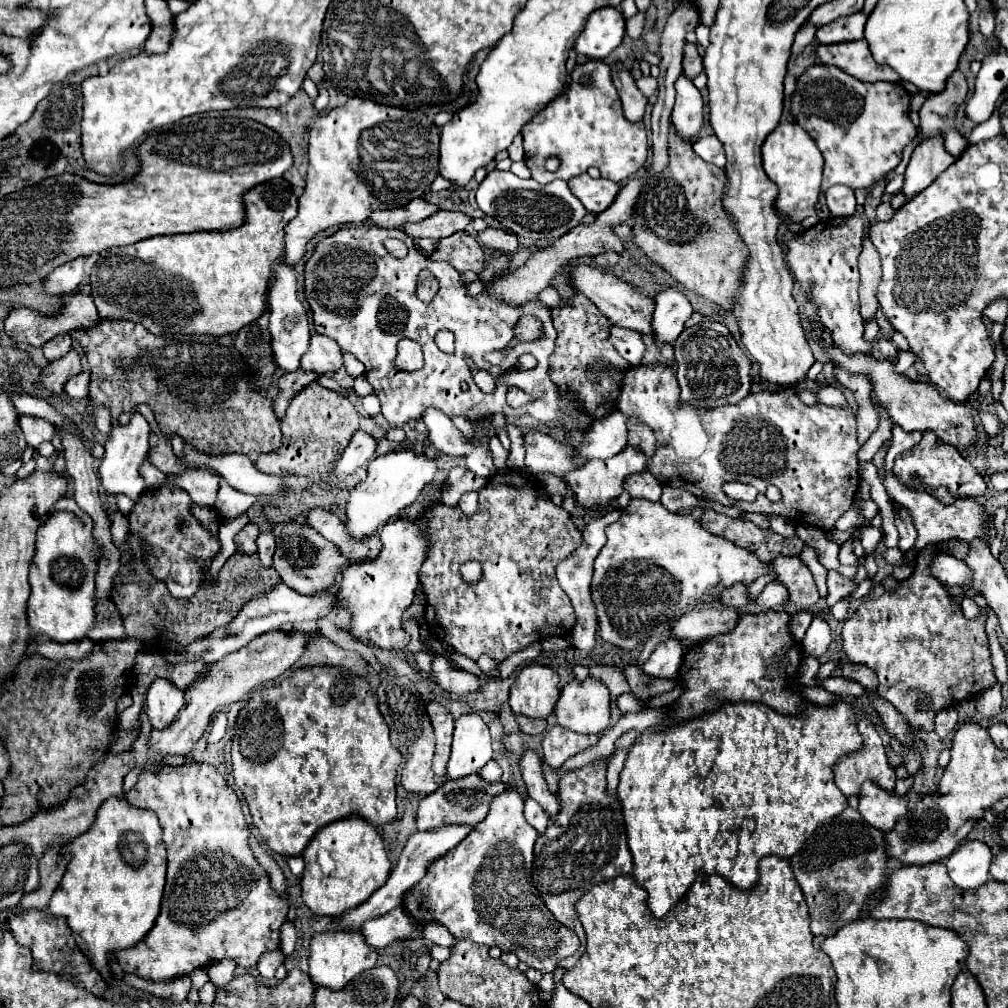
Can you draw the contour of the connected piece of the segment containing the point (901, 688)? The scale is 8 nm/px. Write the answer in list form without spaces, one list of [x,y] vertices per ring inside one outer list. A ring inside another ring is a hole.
[[[931,544],[919,550],[911,578],[901,582],[897,590],[885,590],[881,584],[873,586],[867,600],[863,600],[853,616],[843,624],[843,650],[849,660],[875,670],[879,676],[879,696],[889,700],[903,716],[907,716],[909,724],[919,726],[925,732],[933,730],[933,718],[941,708],[955,706],[959,700],[975,696],[997,682],[991,664],[989,638],[985,634],[987,612],[975,620],[967,620],[947,588],[931,576],[931,560],[939,552],[941,544]]]

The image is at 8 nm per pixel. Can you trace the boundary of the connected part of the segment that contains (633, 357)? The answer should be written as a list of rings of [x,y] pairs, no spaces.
[[[613,326],[611,330],[611,344],[617,348],[617,352],[633,366],[637,366],[645,354],[645,344],[639,332],[623,330],[619,326]]]

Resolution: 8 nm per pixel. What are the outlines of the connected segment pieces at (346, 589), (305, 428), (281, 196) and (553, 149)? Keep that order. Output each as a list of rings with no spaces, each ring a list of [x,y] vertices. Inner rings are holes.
[[[407,520],[385,524],[379,538],[383,542],[379,556],[355,560],[343,570],[343,578],[339,582],[339,608],[349,610],[349,632],[357,640],[373,642],[383,650],[405,648],[411,638],[407,632],[403,632],[401,620],[405,608],[413,602],[413,594],[419,586],[417,570],[423,564],[427,538],[421,528],[413,526],[413,522]]]
[[[311,382],[295,396],[295,400],[291,400],[287,414],[281,420],[281,430],[283,430],[281,450],[261,456],[257,460],[257,468],[261,472],[267,472],[269,476],[295,474],[295,476],[305,476],[311,482],[317,482],[317,472],[331,472],[333,462],[347,446],[341,442],[349,442],[347,436],[355,432],[357,428],[355,418],[359,418],[359,414],[355,406],[349,402],[349,398],[331,388],[323,388],[317,382]]]
[[[285,178],[251,188],[247,220],[241,228],[225,232],[191,232],[139,240],[137,244],[103,252],[91,270],[91,298],[105,320],[133,320],[153,334],[211,334],[225,336],[239,332],[265,312],[265,292],[273,260],[283,250],[283,228],[297,214],[297,196]]]
[[[587,60],[585,64],[575,66],[569,92],[563,98],[555,98],[543,110],[543,114],[535,116],[527,126],[523,126],[521,134],[525,164],[531,170],[531,178],[535,178],[539,184],[569,180],[587,172],[591,166],[599,168],[603,178],[623,182],[625,178],[637,174],[647,160],[645,126],[641,122],[631,124],[623,116],[623,106],[611,78],[611,68],[601,60]],[[551,156],[561,162],[557,172],[549,172],[545,168],[545,162]]]

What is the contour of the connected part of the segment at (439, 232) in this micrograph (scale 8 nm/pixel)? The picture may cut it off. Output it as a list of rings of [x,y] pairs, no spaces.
[[[439,210],[435,212],[435,216],[429,216],[427,220],[421,220],[417,224],[405,224],[403,230],[411,236],[411,238],[433,238],[433,240],[441,240],[447,238],[455,232],[467,230],[467,226],[471,224],[471,216],[463,214],[463,212],[453,212],[453,210]]]

